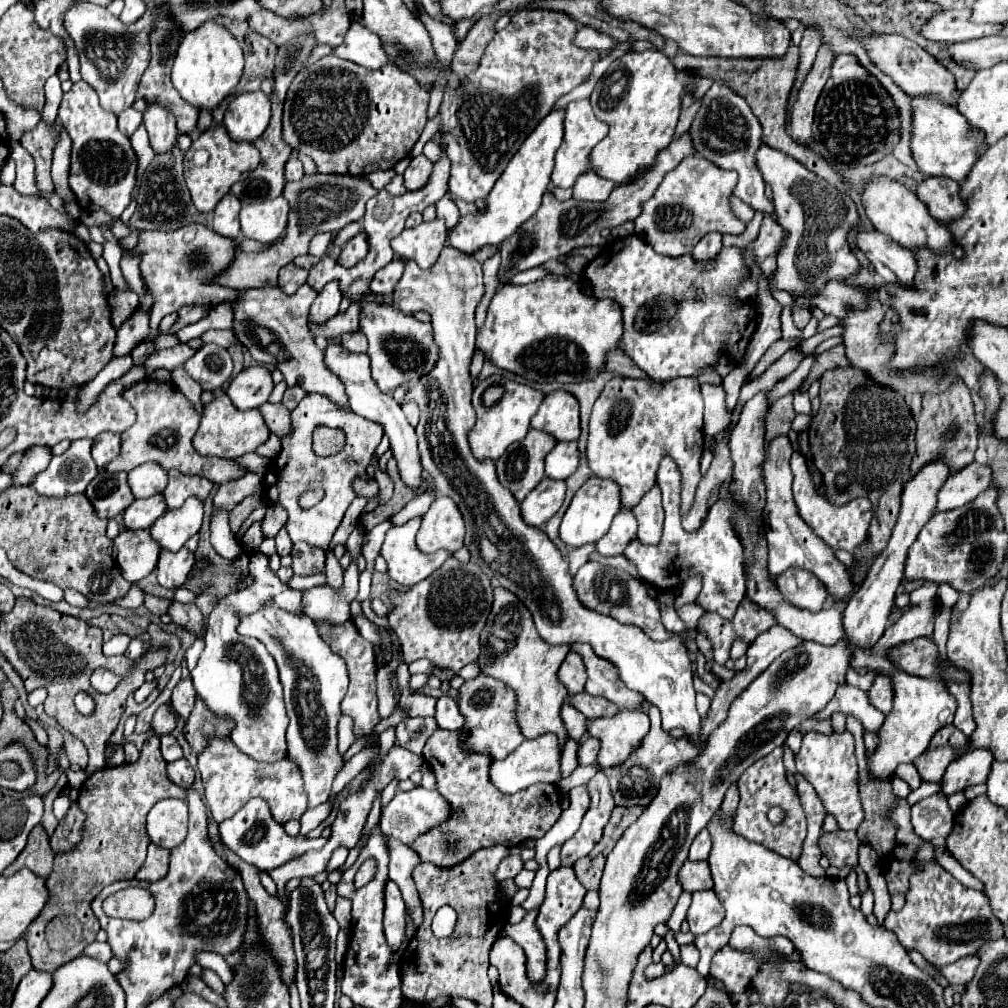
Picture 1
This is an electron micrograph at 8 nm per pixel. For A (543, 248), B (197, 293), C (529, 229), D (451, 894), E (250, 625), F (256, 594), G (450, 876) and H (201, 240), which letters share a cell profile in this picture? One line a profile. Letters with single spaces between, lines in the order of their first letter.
A C
B H
D G
E
F

